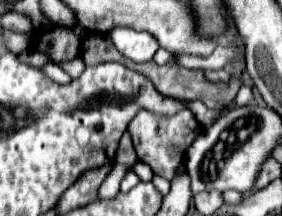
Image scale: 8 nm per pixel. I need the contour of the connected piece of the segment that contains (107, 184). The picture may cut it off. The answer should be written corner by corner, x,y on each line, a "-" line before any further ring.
115,164
115,168
109,172
109,176
103,180
99,188
99,198
115,198
119,194
119,184
125,178
125,172
131,168
125,168
125,164

